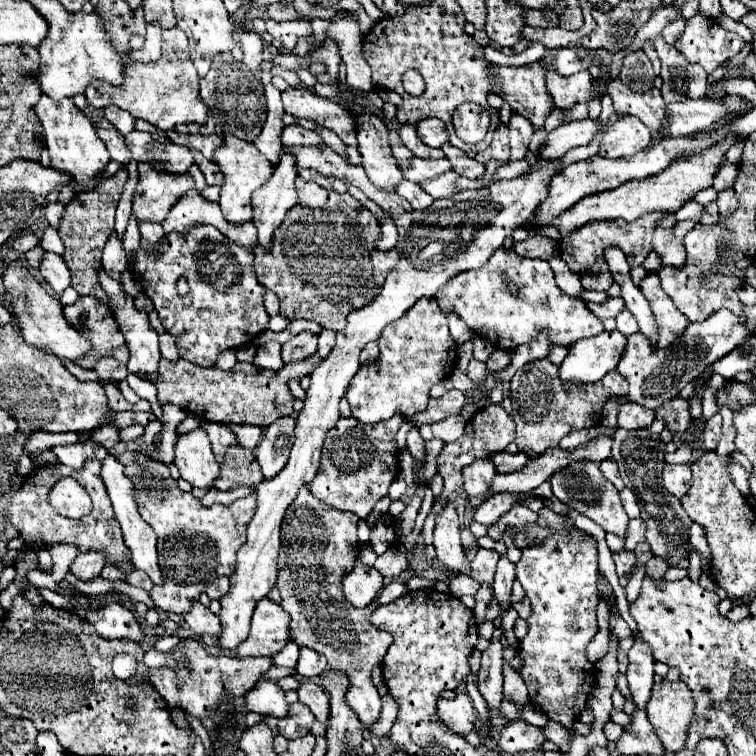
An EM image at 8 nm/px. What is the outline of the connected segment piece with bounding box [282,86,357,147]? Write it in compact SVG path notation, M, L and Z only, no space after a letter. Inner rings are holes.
M304 86L288 88L282 92L282 102L288 114L314 120L335 132L347 146L357 146L355 117L348 114L342 104L322 98Z

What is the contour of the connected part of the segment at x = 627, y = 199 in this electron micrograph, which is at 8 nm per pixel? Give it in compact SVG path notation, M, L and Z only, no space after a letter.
M736 136L726 138L724 142L704 150L702 154L690 156L690 158L678 158L676 162L672 162L668 166L668 170L662 170L660 174L642 178L642 180L630 180L620 184L618 188L606 190L606 194L590 194L588 198L582 198L578 204L574 204L570 210L566 210L562 216L558 216L550 228L546 228L542 234L554 240L560 240L566 232L588 224L592 220L616 220L616 218L624 218L626 222L632 222L636 218L640 218L642 214L654 212L654 210L670 210L676 212L684 202L688 202L692 198L694 192L712 186L712 178L716 168L724 162L724 154L730 148L730 144L736 142Z

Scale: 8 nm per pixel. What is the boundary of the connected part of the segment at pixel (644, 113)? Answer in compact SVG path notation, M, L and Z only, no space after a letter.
M616 78L608 82L606 94L612 96L614 108L618 112L640 118L650 130L660 132L668 126L666 102L662 100L658 88L650 88L648 92L632 92L628 86L620 82L620 78Z

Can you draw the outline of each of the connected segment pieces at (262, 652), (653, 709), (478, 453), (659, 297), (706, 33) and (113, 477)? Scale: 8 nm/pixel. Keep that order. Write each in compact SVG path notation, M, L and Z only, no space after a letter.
M262 598L252 616L248 638L238 646L236 654L246 656L274 656L290 642L288 614L268 598Z
M662 680L654 684L646 712L664 750L668 754L682 750L688 740L688 726L694 718L694 698L688 686L682 680Z
M490 404L486 406L486 416L480 418L482 412L476 412L474 418L468 422L464 434L460 440L456 442L450 442L442 448L442 452L438 454L438 474L444 478L444 488L441 495L435 499L433 507L427 516L422 531L423 544L426 546L426 556L428 556L428 564L432 566L434 564L434 556L436 552L433 546L433 531L435 526L435 520L437 515L442 510L444 504L449 500L450 494L454 492L464 492L464 486L462 486L462 470L464 466L470 466L474 460L480 460L480 458L490 458L492 454L496 452L502 452L512 440L514 440L514 422L512 418L508 416L508 412L504 410L502 404Z
M656 272L646 276L640 282L640 290L644 292L644 296L650 302L652 312L656 316L658 346L660 348L672 346L672 342L678 338L680 332L684 332L684 326L688 326L690 320L674 306L672 298L668 294L664 294L664 290L660 288L660 280L658 280Z
M702 12L694 14L686 22L684 34L676 40L678 52L682 52L688 62L700 64L708 74L724 60L736 56L744 44L746 42L738 34L724 30L716 20L704 16Z
M110 454L110 458L104 458L104 460L102 460L102 480L104 480L106 490L108 490L108 496L110 496L110 500L112 500L116 520L118 520L120 526L122 526L124 542L126 542L126 546L128 546L130 552L132 552L132 564L134 564L134 568L144 570L144 572L152 578L154 584L160 584L160 582L162 582L162 574L160 574L158 556L156 556L156 534L154 534L154 530L140 518L140 512L136 510L136 488L134 488L134 482L132 482L132 478L128 478L128 476L124 474L124 464L120 464L118 458L112 456L112 454Z

